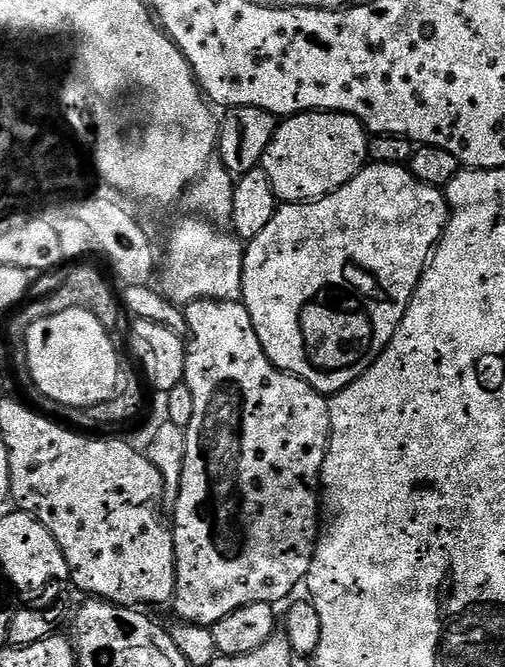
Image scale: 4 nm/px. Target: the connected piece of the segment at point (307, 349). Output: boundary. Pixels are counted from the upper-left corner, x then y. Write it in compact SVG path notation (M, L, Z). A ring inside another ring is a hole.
M369 163L350 182L346 182L336 192L322 196L318 200L310 200L307 204L281 203L277 207L274 218L258 238L247 241L244 250L244 269L242 270L242 290L240 295L246 310L250 314L250 322L254 326L254 334L258 334L258 342L262 342L262 350L275 368L305 380L311 388L325 397L331 398L341 392L350 382L354 382L370 367L386 350L388 343L394 338L394 330L402 322L408 309L420 275L430 263L434 249L444 235L444 227L448 224L448 202L445 193L439 188L422 182L405 165Z

